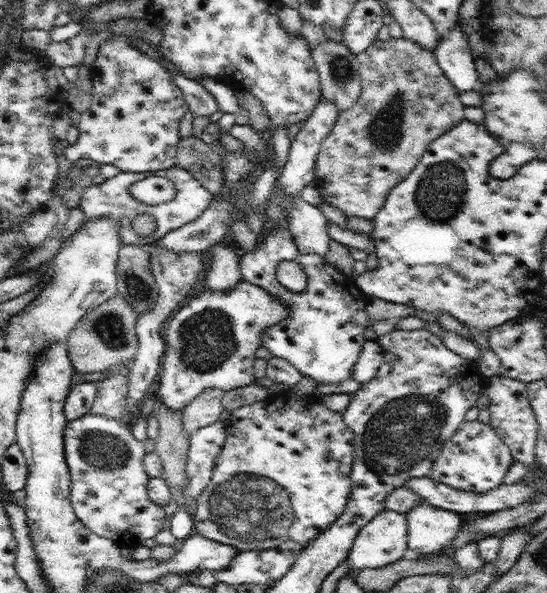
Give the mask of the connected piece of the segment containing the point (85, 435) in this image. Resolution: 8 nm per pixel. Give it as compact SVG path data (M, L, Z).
M89 412L81 418L67 421L64 428L64 448L69 474L71 474L71 502L77 518L91 532L102 538L109 538L121 547L138 548L143 541L154 538L161 532L165 522L165 511L148 495L150 476L144 467L145 449L143 443L132 433L126 420L94 415Z

